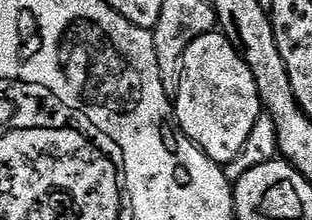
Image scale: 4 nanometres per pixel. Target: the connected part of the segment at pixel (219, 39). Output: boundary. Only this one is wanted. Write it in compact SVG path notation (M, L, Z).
M222 31L205 32L189 42L181 61L179 89L173 92L175 123L211 161L225 166L241 154L253 126L264 111L245 58Z

